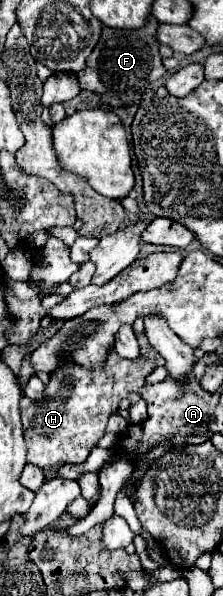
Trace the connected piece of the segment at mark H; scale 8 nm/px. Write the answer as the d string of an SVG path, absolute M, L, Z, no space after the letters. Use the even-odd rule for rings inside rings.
M111 349L103 371L91 371L77 363L63 363L59 371L51 371L43 399L31 401L23 397L19 403L27 461L41 469L55 469L61 463L83 463L105 435L107 419L119 407L119 401L125 399L129 391L139 391L153 369L155 363L143 355L139 355L139 359L123 359Z

